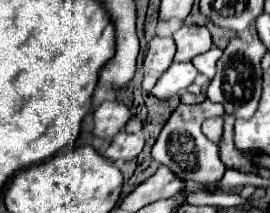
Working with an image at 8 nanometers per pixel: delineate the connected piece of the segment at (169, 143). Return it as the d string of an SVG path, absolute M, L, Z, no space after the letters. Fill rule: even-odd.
M205 99L197 105L181 103L173 111L169 121L165 123L161 135L157 137L157 141L153 145L153 159L161 165L167 165L183 181L197 181L197 183L219 181L223 177L225 163L219 157L219 147L215 143L211 143L201 131L201 123L207 117L213 117L213 115L219 115L219 113L223 113L223 109L215 103L211 103L209 99Z

